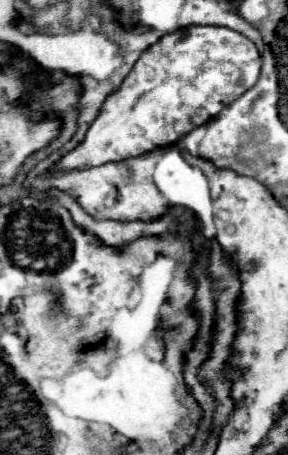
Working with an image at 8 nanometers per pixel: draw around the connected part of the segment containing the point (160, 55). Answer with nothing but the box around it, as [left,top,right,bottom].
[49,25,261,177]

